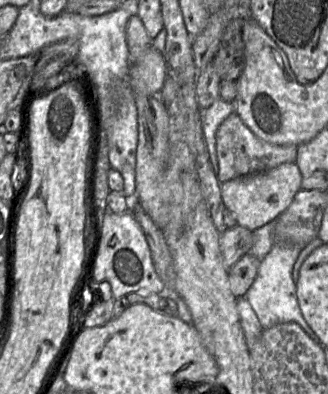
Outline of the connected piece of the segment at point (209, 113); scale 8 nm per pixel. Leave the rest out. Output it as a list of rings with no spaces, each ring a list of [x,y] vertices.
[[[218,98],[210,107],[203,110],[203,132],[210,162],[217,174],[219,166],[216,153],[216,134],[219,126],[235,112],[235,102]]]

